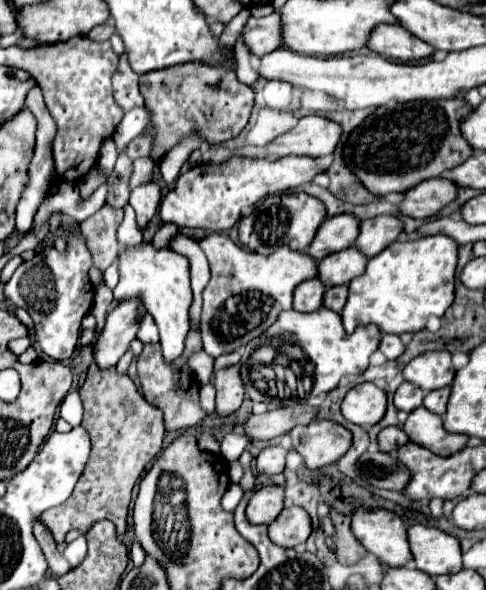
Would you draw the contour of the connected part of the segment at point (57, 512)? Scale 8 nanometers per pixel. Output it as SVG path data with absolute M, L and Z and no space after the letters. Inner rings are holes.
M92 362L88 378L80 388L80 398L84 404L82 428L90 434L92 442L90 460L72 496L64 504L46 510L40 516L58 546L62 544L62 524L78 524L78 518L92 518L92 522L110 520L116 526L118 538L124 536L132 488L146 464L160 452L164 438L162 412L150 406L134 382L126 374L118 374L116 368L102 370L96 362Z

